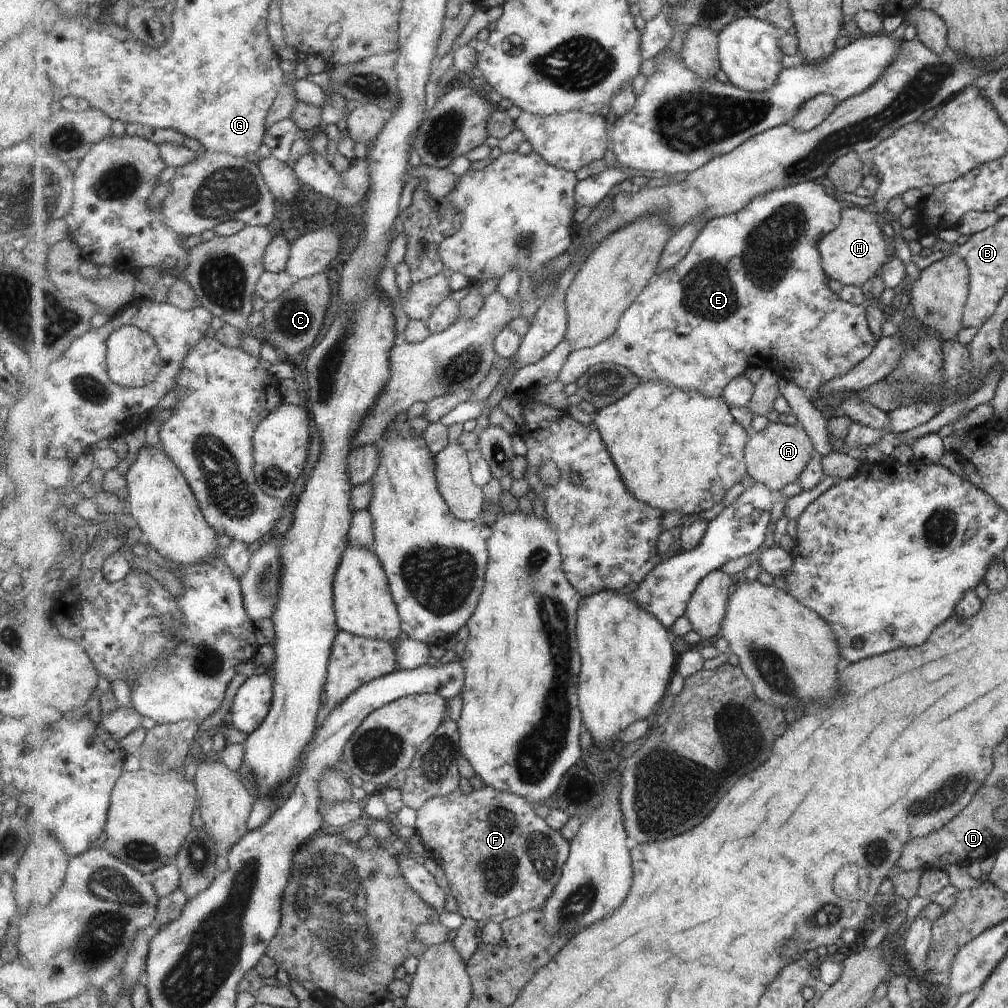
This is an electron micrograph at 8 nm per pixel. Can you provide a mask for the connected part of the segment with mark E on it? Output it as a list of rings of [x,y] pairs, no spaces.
[[[809,181],[777,189],[752,200],[749,205],[737,214],[709,221],[700,232],[698,240],[691,247],[689,254],[674,269],[661,274],[655,274],[647,288],[643,290],[639,298],[623,315],[614,335],[597,346],[573,351],[569,355],[565,366],[563,366],[558,379],[564,385],[571,384],[571,382],[577,382],[580,376],[583,376],[587,370],[595,365],[615,363],[627,367],[645,380],[661,381],[668,385],[679,387],[684,391],[698,390],[702,395],[709,398],[721,398],[726,386],[731,381],[734,381],[737,377],[745,376],[752,368],[766,368],[767,362],[770,361],[773,362],[773,370],[775,372],[779,372],[783,376],[789,376],[789,379],[803,391],[809,390],[812,394],[816,394],[823,385],[826,385],[826,382],[851,372],[859,362],[870,356],[874,346],[877,344],[877,339],[873,338],[865,320],[865,308],[846,303],[825,286],[827,278],[825,278],[826,273],[823,270],[822,254],[818,246],[823,240],[824,234],[830,233],[837,228],[843,203],[838,201],[836,197],[825,194],[821,185],[822,182]]]

